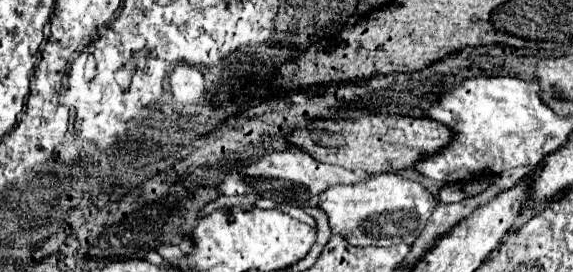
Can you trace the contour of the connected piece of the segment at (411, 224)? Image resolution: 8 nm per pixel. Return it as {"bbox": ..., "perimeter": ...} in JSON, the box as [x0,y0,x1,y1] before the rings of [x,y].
{"bbox":[319,173,437,247],"perimeter":[[[383,173],[369,177],[365,183],[337,185],[321,193],[319,207],[327,213],[331,231],[343,235],[349,243],[367,247],[391,247],[391,245],[413,245],[421,235],[421,223],[429,219],[437,207],[437,199],[421,183],[407,181],[395,173]]]}

